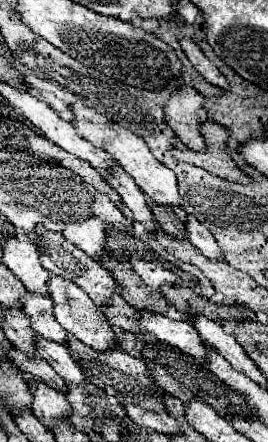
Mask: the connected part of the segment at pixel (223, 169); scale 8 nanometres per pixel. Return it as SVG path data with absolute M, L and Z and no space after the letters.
M201 121L199 125L201 137L205 141L205 151L191 151L191 149L171 149L173 157L185 163L191 163L195 167L201 167L221 179L235 181L235 183L251 183L251 179L235 167L229 153L225 151L225 139L227 131L211 121Z

